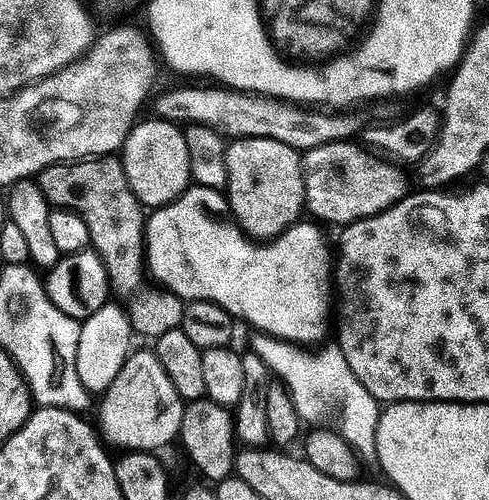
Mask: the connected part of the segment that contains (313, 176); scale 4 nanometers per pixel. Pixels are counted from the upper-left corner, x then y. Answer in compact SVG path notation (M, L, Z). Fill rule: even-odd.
M354 141L330 142L308 150L302 157L306 211L316 221L344 228L389 210L409 192L407 180L398 165L374 156Z

